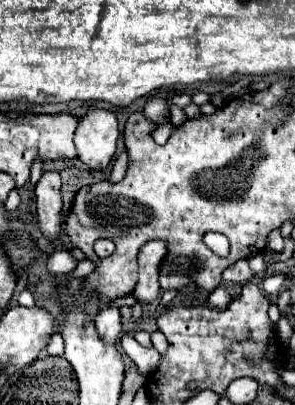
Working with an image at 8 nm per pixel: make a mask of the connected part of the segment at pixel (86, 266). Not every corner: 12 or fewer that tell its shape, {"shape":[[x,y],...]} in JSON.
{"shape":[[83,259],[69,277],[89,277],[97,265]]}

